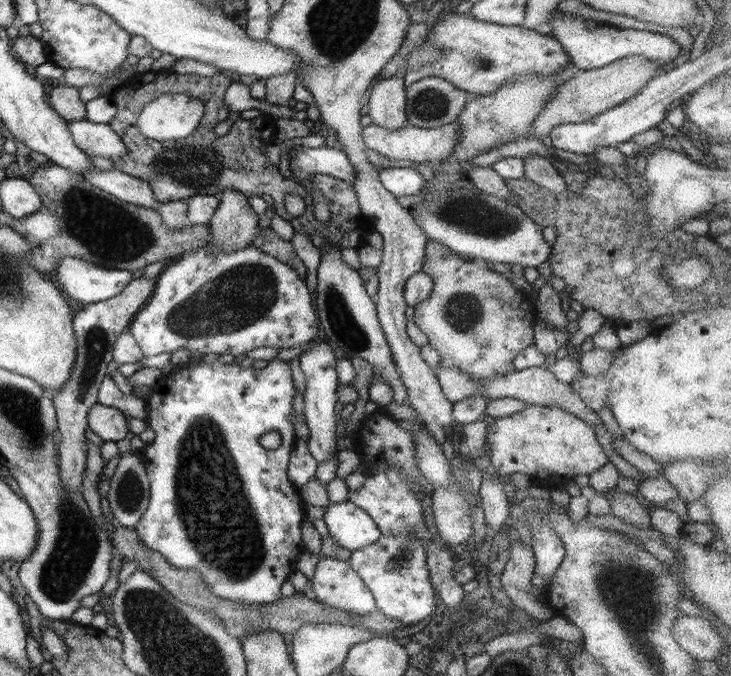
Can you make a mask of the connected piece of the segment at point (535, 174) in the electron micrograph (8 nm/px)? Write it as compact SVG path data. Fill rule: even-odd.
M536 153L528 155L525 159L524 177L555 193L560 193L567 189L567 184L560 173L558 173L558 170L546 157L542 157Z

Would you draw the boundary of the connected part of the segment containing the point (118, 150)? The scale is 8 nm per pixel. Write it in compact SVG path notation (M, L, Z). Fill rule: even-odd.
M86 119L68 123L74 144L88 157L103 156L110 159L125 155L122 139L112 131L108 124L96 124Z

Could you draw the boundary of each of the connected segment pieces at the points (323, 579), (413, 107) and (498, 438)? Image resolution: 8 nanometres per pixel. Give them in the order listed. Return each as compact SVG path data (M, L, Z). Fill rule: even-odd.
M320 557L311 583L316 595L315 600L322 606L361 615L374 612L377 609L374 595L351 567L349 561Z
M438 77L406 85L406 114L411 126L436 129L455 122L471 95Z
M530 405L514 414L495 419L487 430L487 444L490 462L499 475L520 473L537 479L542 473L546 473L579 479L582 475L589 476L597 472L609 462L603 446L598 442L595 428L584 422L584 419L558 407Z

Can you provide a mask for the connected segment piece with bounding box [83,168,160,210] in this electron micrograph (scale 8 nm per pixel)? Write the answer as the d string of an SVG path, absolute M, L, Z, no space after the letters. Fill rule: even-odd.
M116 169L85 170L83 177L96 188L139 207L158 210L160 203L149 182L134 178Z

